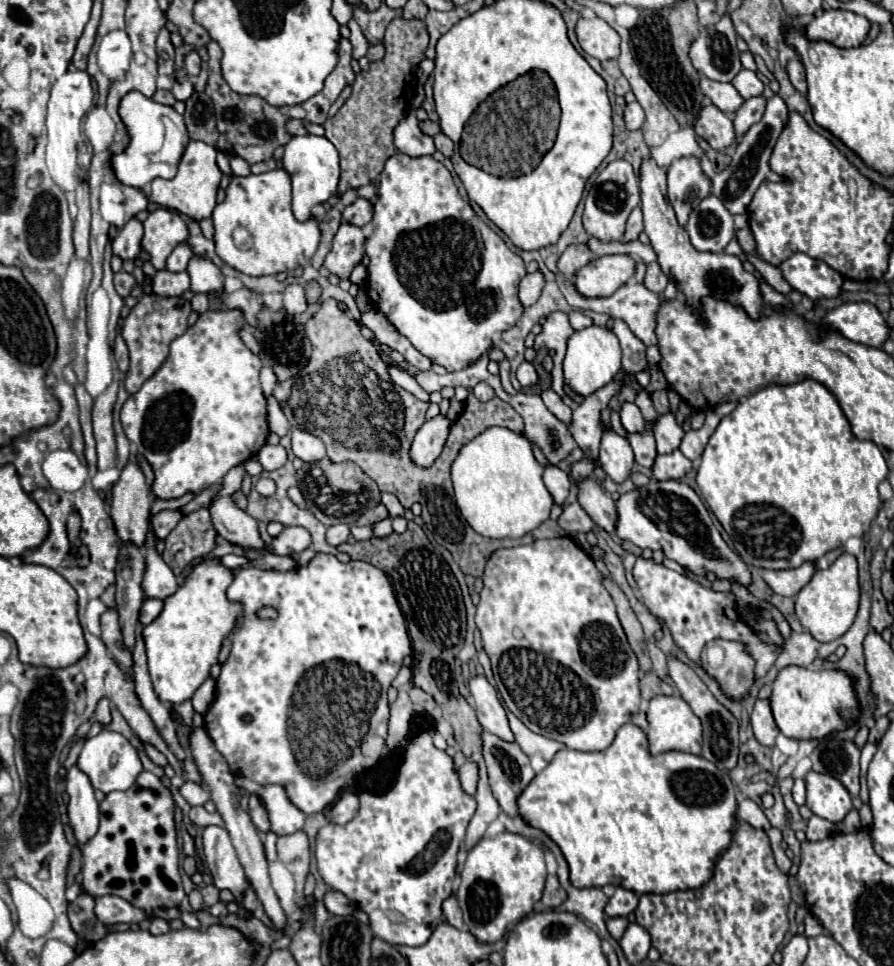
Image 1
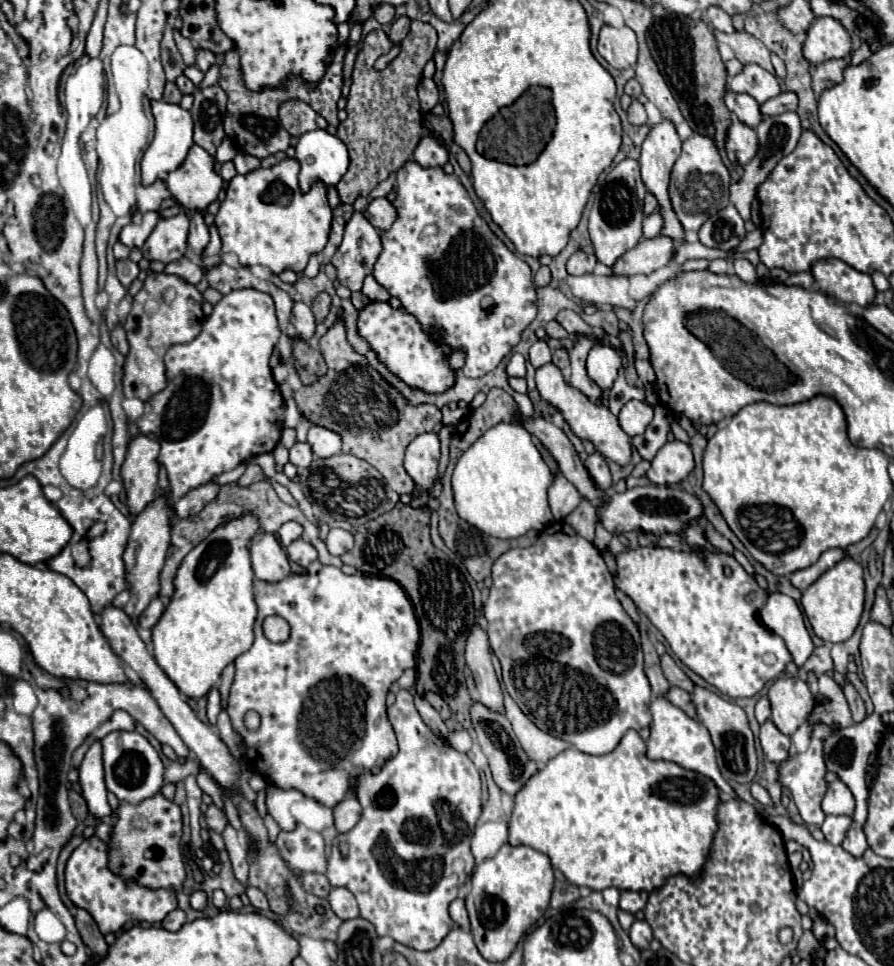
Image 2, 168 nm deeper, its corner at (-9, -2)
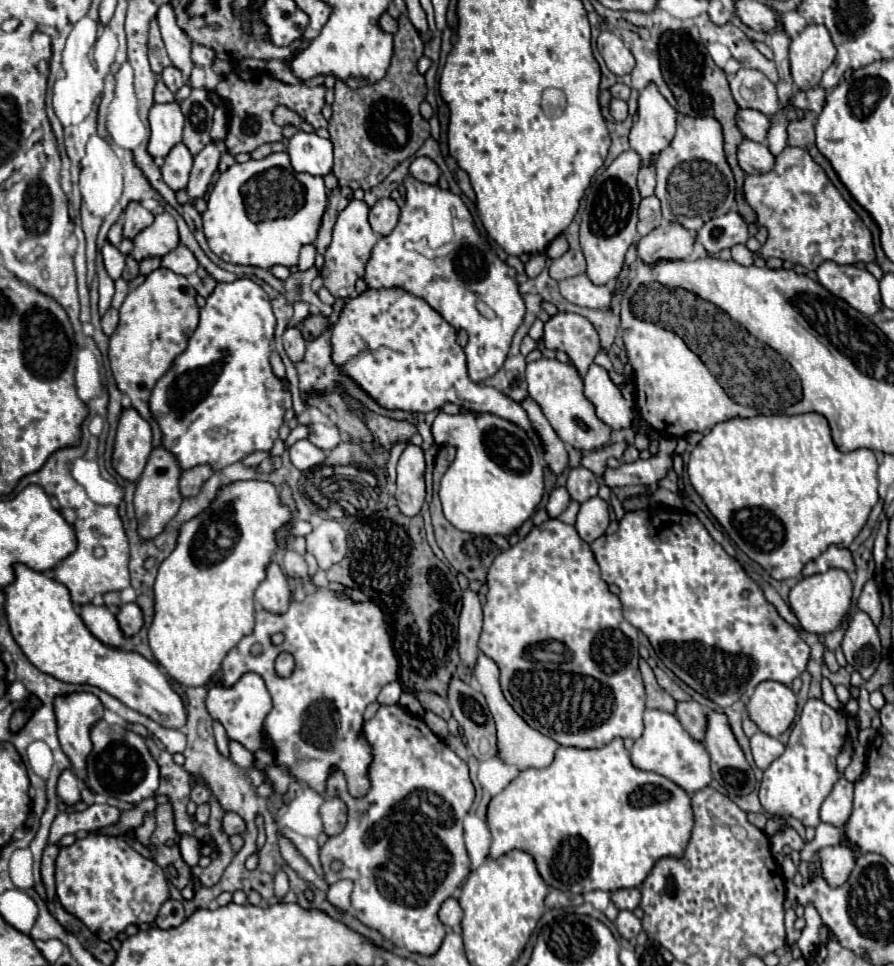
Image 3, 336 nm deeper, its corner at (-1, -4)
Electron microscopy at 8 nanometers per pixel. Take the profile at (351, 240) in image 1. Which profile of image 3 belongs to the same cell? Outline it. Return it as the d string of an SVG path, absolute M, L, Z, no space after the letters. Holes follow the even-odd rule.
M351 200L347 208L339 214L337 224L333 228L333 242L325 252L325 266L321 270L321 276L323 276L325 288L335 298L349 298L355 292L355 282L363 276L365 262L373 246L377 244L377 236L367 222L367 214L369 214L369 206L363 200Z

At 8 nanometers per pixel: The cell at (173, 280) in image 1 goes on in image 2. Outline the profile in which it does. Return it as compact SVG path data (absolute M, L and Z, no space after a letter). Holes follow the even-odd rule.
M181 256L179 260L169 262L165 272L185 278L189 284L199 284L199 280L203 278L203 268L197 264L197 260L191 260L191 256Z

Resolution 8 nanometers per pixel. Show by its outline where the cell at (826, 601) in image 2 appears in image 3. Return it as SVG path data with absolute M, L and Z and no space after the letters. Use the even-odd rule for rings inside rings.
M833 568L823 574L815 574L799 580L789 592L789 606L805 632L825 636L843 624L851 606L851 592L853 592L853 584L849 574L845 570Z

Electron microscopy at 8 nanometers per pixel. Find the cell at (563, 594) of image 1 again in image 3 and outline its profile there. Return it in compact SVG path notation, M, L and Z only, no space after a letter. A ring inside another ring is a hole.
M549 518L543 524L535 526L527 534L525 540L521 540L519 544L511 546L505 552L501 552L493 560L493 564L487 572L487 586L489 586L489 592L487 592L487 602L483 604L483 632L481 632L481 638L479 638L479 650L499 666L503 696L529 726L533 726L541 734L553 738L561 746L573 746L573 748L583 748L583 750L601 748L605 744L609 744L613 738L633 738L633 740L637 740L643 734L645 688L643 688L643 680L641 680L641 674L639 674L639 668L637 668L637 662L639 662L637 628L631 626L623 618L619 598L613 596L609 592L607 584L601 580L599 566L595 562L595 556L593 556L589 544L579 538L579 534L573 526L563 524L557 518Z

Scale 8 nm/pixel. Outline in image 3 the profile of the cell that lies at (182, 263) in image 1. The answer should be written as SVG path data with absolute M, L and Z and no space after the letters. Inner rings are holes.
M211 142L195 156L191 178L189 178L189 184L187 184L187 196L189 196L191 204L205 196L205 192L211 184L211 178L217 172L221 152L223 152L223 148Z

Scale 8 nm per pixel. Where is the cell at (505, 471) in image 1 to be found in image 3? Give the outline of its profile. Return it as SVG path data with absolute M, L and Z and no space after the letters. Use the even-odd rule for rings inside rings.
M439 412L433 422L433 438L437 446L451 444L457 448L455 460L441 478L441 488L439 488L443 514L457 530L481 534L481 536L495 536L495 534L509 536L519 526L523 526L527 520L533 518L543 498L543 466L541 466L539 450L519 426L493 414L481 414L479 418L475 418L473 412L457 414L457 416Z

